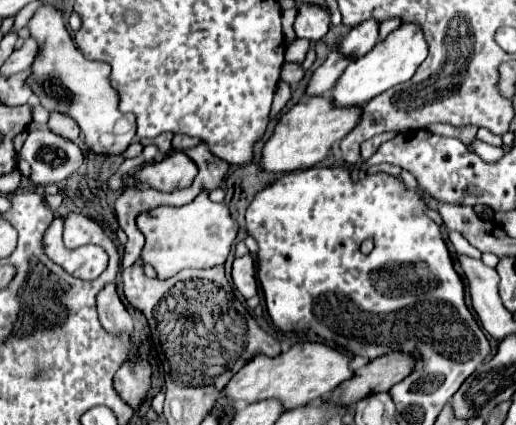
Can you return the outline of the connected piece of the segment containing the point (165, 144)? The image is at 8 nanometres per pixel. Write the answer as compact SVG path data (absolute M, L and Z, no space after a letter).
M163 133L163 135L157 135L155 139L149 139L149 141L145 141L145 145L147 143L153 143L153 145L157 145L157 149L159 149L159 153L161 155L165 155L165 153L169 153L169 151L175 151L175 147L171 145L171 133Z

